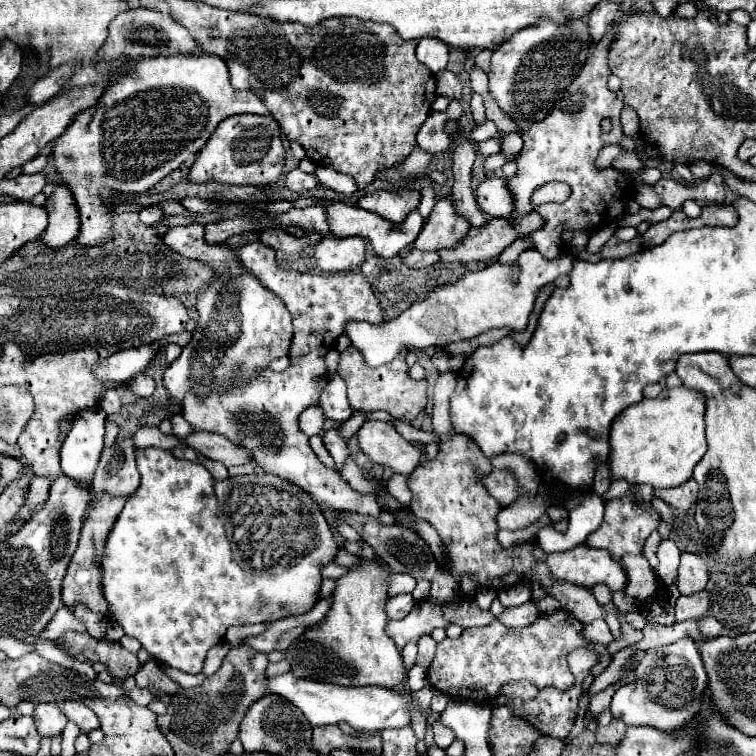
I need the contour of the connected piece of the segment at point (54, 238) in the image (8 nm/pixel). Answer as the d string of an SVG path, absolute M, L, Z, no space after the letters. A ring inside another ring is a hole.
M59 185L47 199L45 207L49 211L49 227L43 235L43 241L53 249L65 247L81 229L81 219L77 215L77 207L73 207L73 195L69 195L69 187Z

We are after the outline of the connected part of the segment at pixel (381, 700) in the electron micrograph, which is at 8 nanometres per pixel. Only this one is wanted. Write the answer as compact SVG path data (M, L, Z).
M293 673L267 677L267 689L269 693L279 695L289 703L293 703L297 709L301 709L313 727L347 721L353 729L365 729L373 733L391 727L399 729L411 723L409 717L411 695L407 691L397 693L383 687L341 687L333 683L319 683L313 679L299 679Z

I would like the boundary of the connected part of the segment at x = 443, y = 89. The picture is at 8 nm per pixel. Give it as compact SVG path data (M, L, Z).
M448 70L440 71L435 75L436 93L445 95L451 100L461 99L462 85L458 76Z

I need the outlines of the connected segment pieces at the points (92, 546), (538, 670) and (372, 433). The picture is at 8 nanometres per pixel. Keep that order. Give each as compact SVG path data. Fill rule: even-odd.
M95 495L95 499L97 501L91 503L89 517L83 523L79 547L77 547L77 551L69 563L67 575L63 579L63 603L67 607L73 607L75 603L85 603L93 613L107 615L107 603L101 593L101 555L105 549L105 539L109 537L109 531L113 529L113 523L117 521L117 515L123 511L123 505L127 499L125 497L115 499L113 495Z
M563 609L557 613L543 613L527 627L509 629L503 623L493 621L487 627L465 629L461 637L445 639L437 645L435 659L429 667L429 681L441 693L475 703L497 697L501 685L521 679L535 683L539 689L557 687L565 691L571 687L571 671L565 661L567 651L589 645L599 655L607 653L605 645L589 643L581 631L583 623Z
M365 421L357 433L361 451L379 465L393 469L393 473L411 475L417 465L421 451L417 445L405 441L391 423L383 421Z

